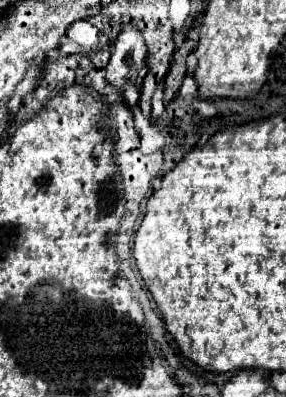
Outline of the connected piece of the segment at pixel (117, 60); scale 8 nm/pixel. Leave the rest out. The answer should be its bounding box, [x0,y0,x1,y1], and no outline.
[107,31,147,89]

